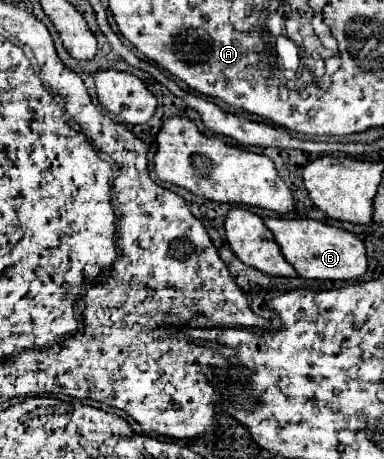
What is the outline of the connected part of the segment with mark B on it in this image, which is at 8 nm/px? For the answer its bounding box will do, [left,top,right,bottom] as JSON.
[264,219,368,279]

